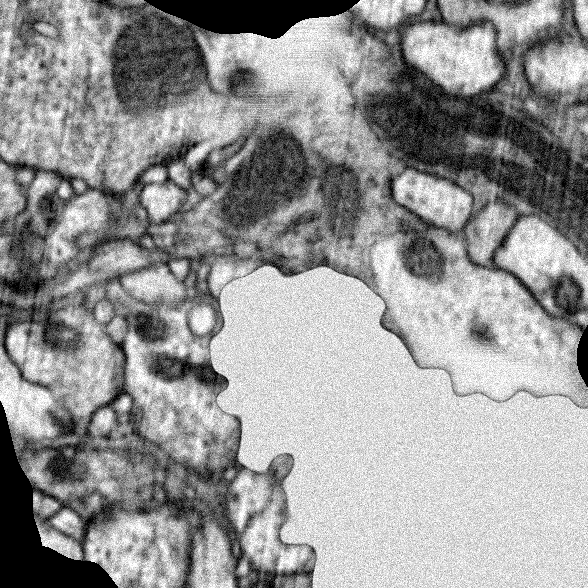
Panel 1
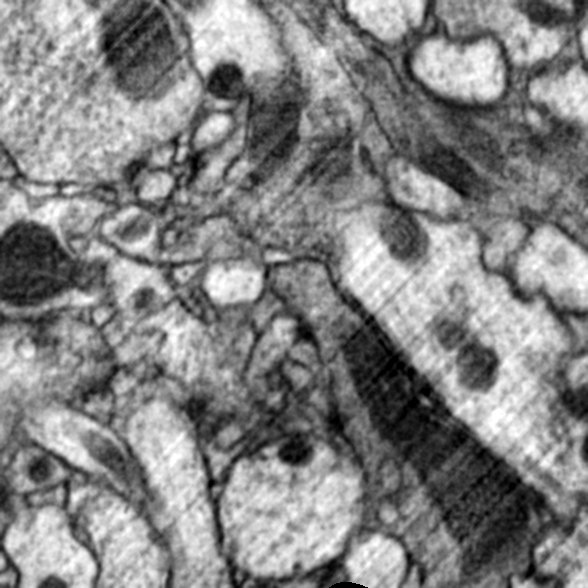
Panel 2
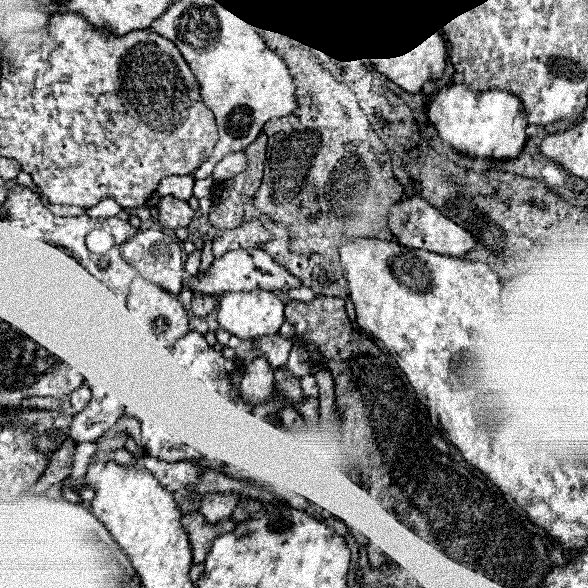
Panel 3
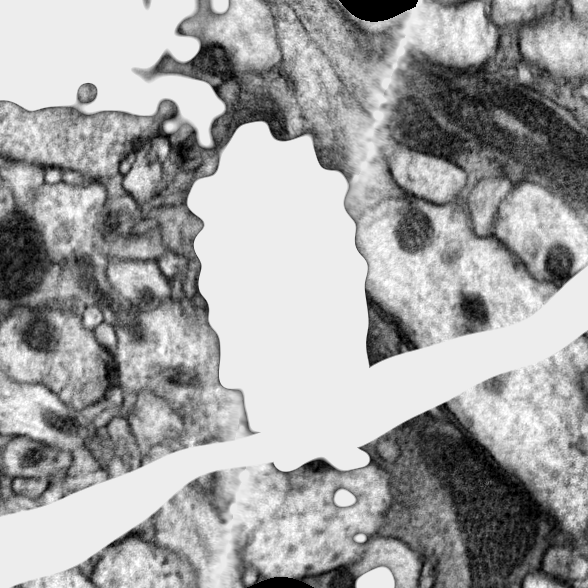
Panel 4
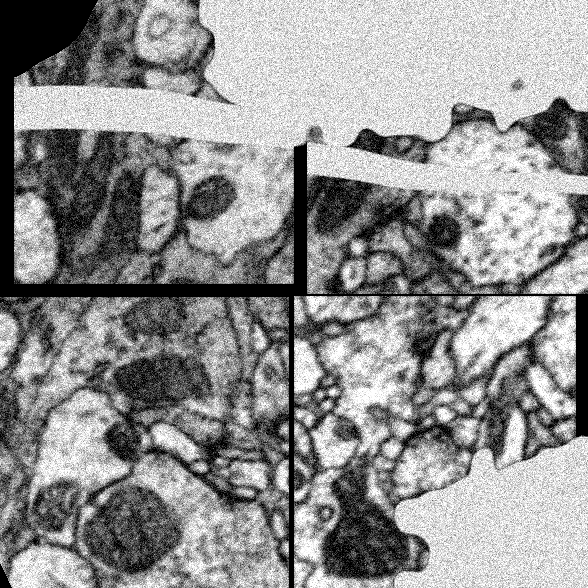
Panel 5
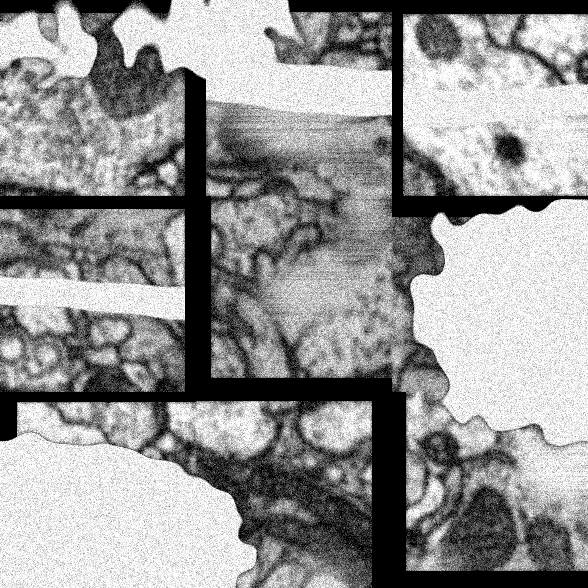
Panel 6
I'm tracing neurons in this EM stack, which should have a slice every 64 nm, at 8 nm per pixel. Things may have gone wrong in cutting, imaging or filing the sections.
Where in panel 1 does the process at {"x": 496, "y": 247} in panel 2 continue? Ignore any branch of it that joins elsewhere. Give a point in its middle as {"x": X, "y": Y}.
{"x": 486, "y": 230}

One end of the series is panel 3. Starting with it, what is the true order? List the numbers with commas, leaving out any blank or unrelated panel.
3, 2, 5, 4, 6, 1

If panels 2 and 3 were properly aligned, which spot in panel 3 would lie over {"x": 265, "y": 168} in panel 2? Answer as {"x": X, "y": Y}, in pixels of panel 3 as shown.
{"x": 281, "y": 208}

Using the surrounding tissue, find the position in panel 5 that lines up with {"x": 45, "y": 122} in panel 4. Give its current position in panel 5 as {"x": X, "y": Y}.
{"x": 242, "y": 585}

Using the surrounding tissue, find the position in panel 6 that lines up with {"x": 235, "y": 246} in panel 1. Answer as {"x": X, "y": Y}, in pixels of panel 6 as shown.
{"x": 37, "y": 246}

